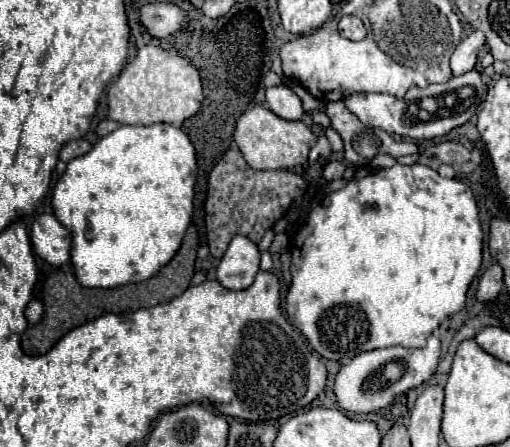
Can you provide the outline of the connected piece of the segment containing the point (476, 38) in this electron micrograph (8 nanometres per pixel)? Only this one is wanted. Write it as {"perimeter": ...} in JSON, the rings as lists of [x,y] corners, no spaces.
{"perimeter":[[[473,30],[467,38],[461,40],[461,44],[455,48],[455,52],[451,56],[453,76],[461,76],[475,68],[477,54],[483,44],[485,44],[485,34],[481,34],[481,30]]]}

